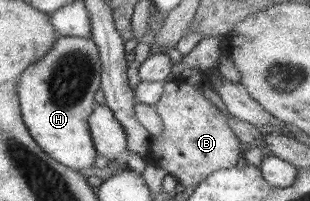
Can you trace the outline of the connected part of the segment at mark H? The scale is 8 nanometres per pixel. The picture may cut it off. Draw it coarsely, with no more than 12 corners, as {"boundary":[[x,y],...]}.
{"boundary":[[58,37],[16,82],[21,120],[52,160],[92,167],[102,62]]}

